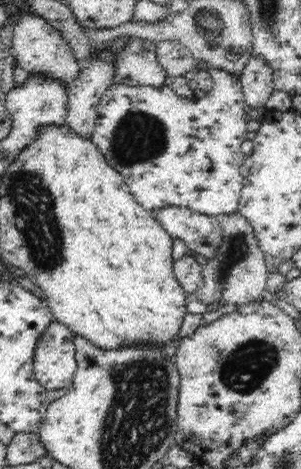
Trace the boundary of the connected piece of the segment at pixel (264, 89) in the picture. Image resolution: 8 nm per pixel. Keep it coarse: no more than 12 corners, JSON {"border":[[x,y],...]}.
{"border":[[251,54],[238,79],[244,105],[265,107],[271,66]]}

